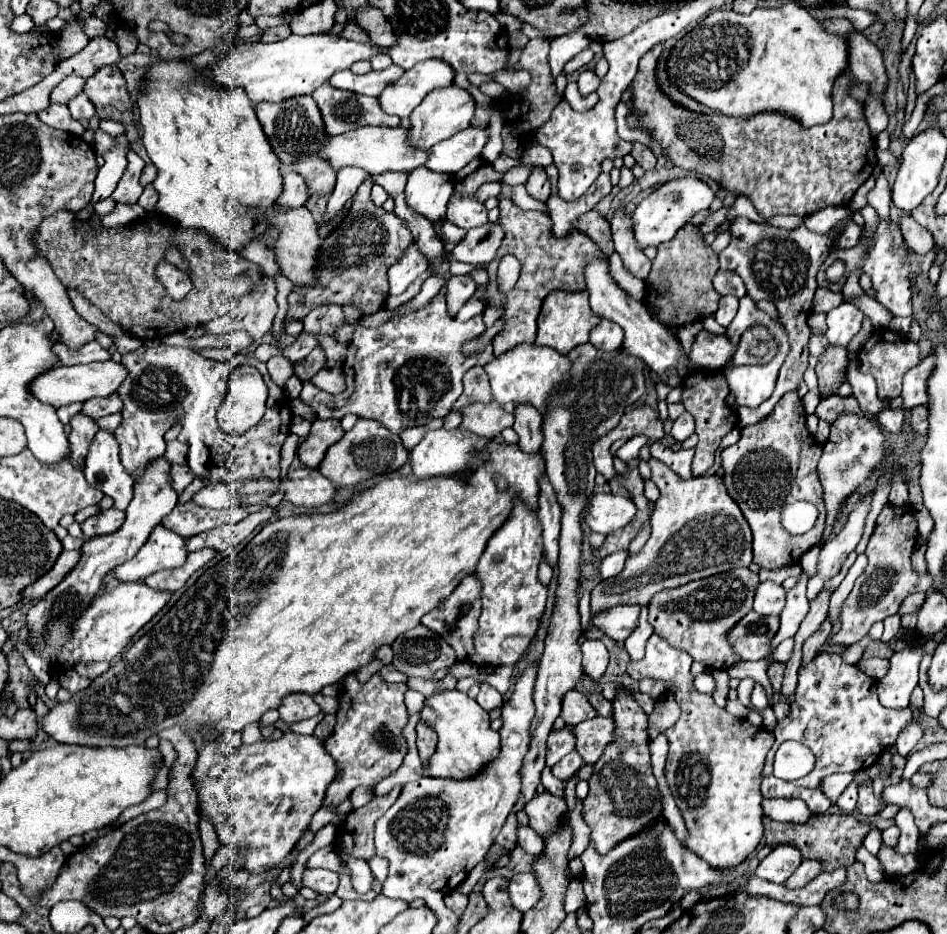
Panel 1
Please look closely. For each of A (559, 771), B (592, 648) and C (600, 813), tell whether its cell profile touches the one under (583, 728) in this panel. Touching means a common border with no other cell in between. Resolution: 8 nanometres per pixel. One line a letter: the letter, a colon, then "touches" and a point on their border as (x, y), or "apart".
A: touches (579, 755)
B: apart
C: touches (610, 741)

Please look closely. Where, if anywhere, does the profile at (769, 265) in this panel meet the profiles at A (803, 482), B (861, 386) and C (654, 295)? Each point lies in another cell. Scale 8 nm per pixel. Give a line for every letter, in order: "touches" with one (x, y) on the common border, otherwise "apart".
A: touches (773, 408)
B: apart
C: touches (718, 263)

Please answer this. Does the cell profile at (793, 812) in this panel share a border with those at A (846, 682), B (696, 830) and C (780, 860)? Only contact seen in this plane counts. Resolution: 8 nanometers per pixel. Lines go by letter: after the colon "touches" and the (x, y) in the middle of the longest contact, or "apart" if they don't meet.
A: touches (792, 798)
B: touches (762, 807)
C: apart

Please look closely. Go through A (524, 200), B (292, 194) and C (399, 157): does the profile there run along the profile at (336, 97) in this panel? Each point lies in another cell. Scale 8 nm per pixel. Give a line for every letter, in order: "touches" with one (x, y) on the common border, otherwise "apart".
A: apart
B: apart
C: touches (363, 126)

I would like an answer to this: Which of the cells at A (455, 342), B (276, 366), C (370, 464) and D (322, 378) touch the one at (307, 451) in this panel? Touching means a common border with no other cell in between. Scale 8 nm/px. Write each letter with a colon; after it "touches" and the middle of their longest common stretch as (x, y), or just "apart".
A: touches (328, 418)
B: apart
C: touches (328, 448)
D: apart

